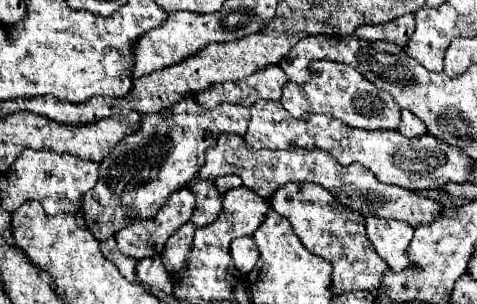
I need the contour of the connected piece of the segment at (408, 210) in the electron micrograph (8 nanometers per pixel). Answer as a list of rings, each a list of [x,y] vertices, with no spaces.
[[[223,134],[217,140],[215,148],[207,150],[207,162],[199,170],[201,180],[217,180],[219,176],[227,174],[237,174],[243,180],[243,186],[257,192],[263,198],[271,198],[277,188],[281,188],[287,182],[313,182],[319,186],[325,186],[343,206],[363,214],[365,218],[379,216],[385,220],[403,220],[409,226],[417,224],[431,223],[439,214],[441,206],[439,202],[419,196],[415,192],[407,192],[405,188],[393,186],[393,184],[383,184],[367,172],[367,168],[359,164],[351,166],[341,166],[327,156],[327,152],[319,149],[315,150],[295,150],[295,152],[271,152],[271,150],[255,150],[245,144],[241,136],[235,134]]]

